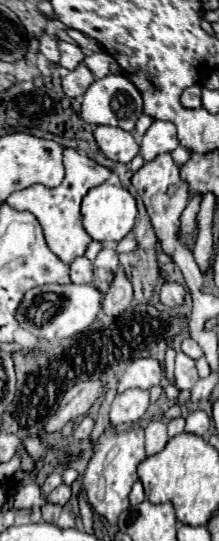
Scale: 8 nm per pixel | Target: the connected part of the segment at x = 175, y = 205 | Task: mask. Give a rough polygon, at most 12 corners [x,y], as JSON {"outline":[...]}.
{"outline":[[170,154],[146,162],[132,184],[190,294],[202,272],[176,240],[190,188]]}

